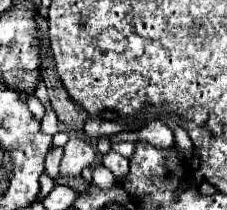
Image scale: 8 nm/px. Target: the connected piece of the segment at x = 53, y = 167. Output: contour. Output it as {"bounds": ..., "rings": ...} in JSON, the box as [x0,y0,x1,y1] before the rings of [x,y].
{"bounds":[45,149,63,179],"rings":[[[51,149],[51,151],[47,153],[47,157],[45,157],[45,171],[47,171],[53,179],[59,177],[59,161],[61,161],[61,157],[63,157],[63,149]]]}

